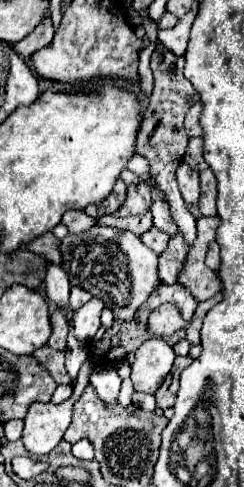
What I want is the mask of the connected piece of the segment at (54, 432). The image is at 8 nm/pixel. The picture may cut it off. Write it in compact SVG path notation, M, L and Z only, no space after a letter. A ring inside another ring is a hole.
M88 354L82 364L72 396L60 403L32 403L28 415L24 417L22 443L34 455L48 455L60 441L64 431L70 425L72 405L80 398L84 388L89 384L89 378L94 370L94 361Z

